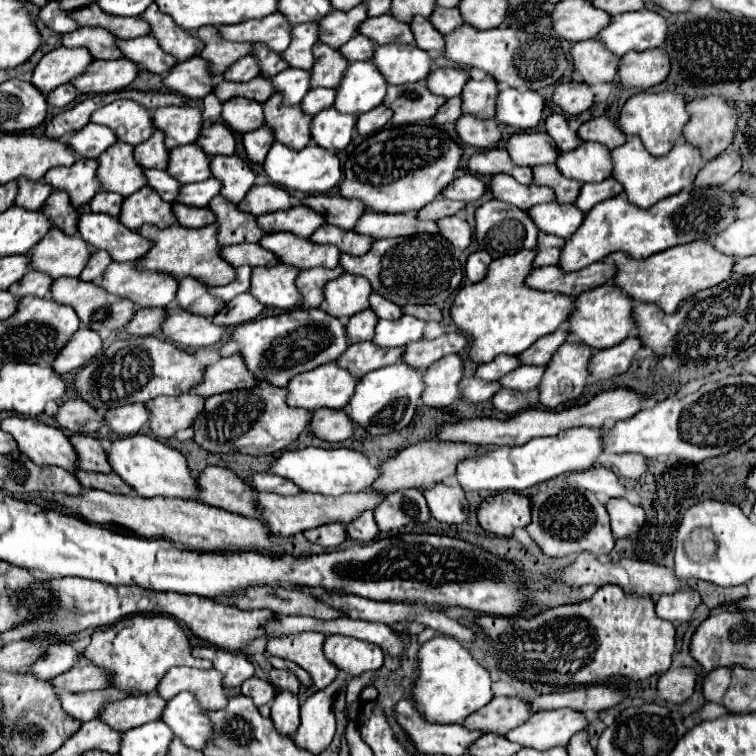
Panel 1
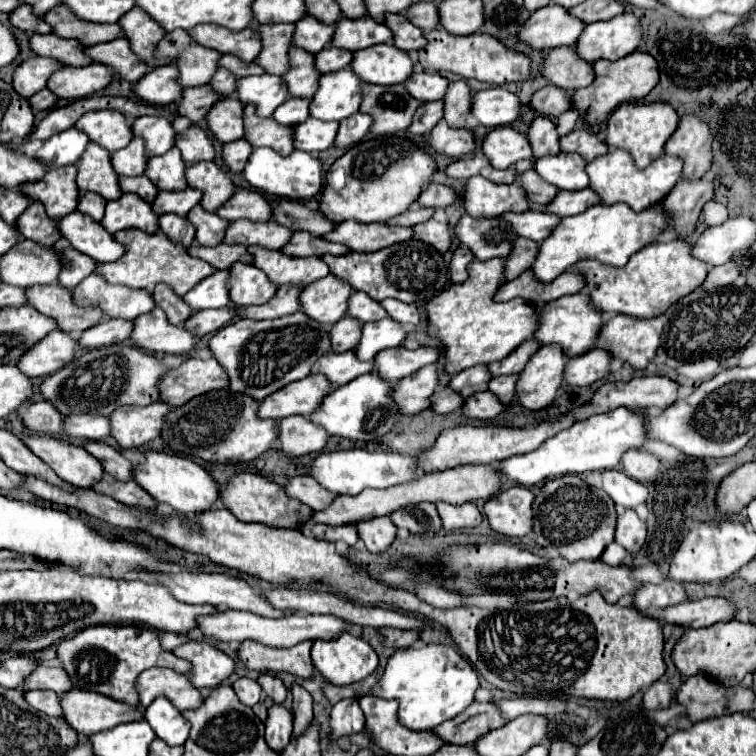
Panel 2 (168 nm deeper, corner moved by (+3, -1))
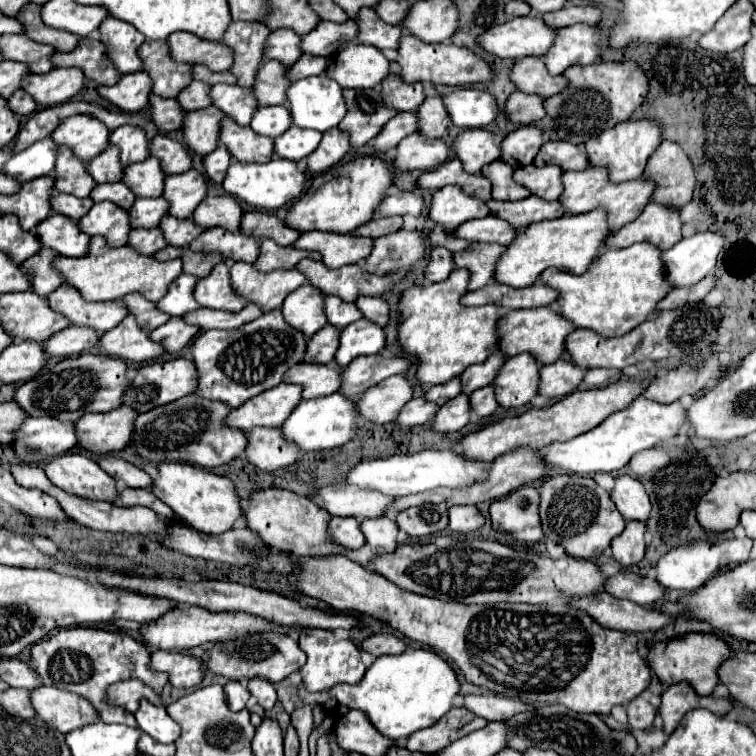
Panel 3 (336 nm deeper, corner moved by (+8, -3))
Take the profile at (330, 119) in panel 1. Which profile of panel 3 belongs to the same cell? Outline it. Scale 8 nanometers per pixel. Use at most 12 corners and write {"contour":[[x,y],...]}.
{"contour":[[292,125],[274,139],[282,159],[300,161],[318,147],[320,131]]}

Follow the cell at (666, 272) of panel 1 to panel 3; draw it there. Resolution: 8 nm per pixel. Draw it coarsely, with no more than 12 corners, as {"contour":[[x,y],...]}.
{"contour":[[608,249],[538,281],[578,329],[620,337],[670,291],[660,249]]}

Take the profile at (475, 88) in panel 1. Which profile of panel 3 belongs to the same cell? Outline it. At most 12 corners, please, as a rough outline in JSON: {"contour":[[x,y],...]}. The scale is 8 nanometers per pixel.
{"contour":[[440,97],[416,111],[418,133],[440,139],[450,127]]}

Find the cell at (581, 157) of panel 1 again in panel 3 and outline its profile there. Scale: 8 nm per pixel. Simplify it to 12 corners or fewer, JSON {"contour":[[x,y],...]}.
{"contour":[[526,165],[512,179],[540,199],[556,201],[564,189],[556,165]]}

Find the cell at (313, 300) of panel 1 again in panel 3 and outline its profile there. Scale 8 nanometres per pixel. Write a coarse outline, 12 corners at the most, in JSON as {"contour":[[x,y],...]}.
{"contour":[[246,305],[238,313],[196,309],[188,323],[204,329],[236,329],[262,315]]}

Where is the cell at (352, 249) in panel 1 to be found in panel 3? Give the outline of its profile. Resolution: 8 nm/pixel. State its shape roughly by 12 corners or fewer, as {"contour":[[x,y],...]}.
{"contour":[[262,239],[256,259],[258,271],[294,267],[304,257],[320,259],[318,253],[280,247]]}

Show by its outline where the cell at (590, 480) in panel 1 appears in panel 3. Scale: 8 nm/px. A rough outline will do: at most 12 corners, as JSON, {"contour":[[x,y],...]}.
{"contour":[[616,479],[612,499],[626,521],[646,521],[650,499],[638,479]]}

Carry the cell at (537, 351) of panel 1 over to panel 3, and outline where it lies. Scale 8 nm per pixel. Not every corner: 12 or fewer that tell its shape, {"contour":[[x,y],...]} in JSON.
{"contour":[[500,351],[460,373],[464,395],[494,381],[504,363]]}

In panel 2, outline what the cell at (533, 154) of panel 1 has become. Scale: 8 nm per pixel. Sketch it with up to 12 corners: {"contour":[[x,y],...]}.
{"contour":[[497,127],[483,141],[495,169],[535,153],[525,133]]}

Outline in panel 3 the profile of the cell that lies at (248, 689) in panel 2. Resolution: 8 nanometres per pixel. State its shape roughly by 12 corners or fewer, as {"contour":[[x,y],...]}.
{"contour":[[240,681],[224,685],[228,707],[244,709],[250,699],[248,689]]}

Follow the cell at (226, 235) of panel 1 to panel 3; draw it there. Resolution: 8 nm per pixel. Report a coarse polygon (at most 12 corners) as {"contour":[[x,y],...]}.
{"contour":[[160,219],[164,239],[174,247],[190,245],[204,231],[190,219]]}

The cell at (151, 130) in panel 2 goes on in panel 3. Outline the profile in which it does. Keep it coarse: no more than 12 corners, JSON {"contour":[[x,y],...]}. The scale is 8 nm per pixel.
{"contour":[[122,125],[110,133],[122,167],[150,157],[140,127]]}

